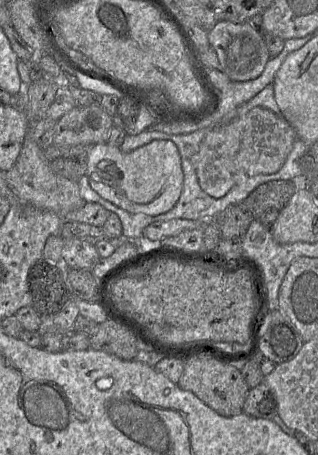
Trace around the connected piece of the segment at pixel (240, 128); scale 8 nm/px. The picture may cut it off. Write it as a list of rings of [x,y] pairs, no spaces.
[[[262,107],[252,108],[225,126],[215,126],[202,140],[196,153],[196,174],[201,189],[219,199],[233,186],[252,176],[278,172],[296,138],[295,130],[282,115]]]

